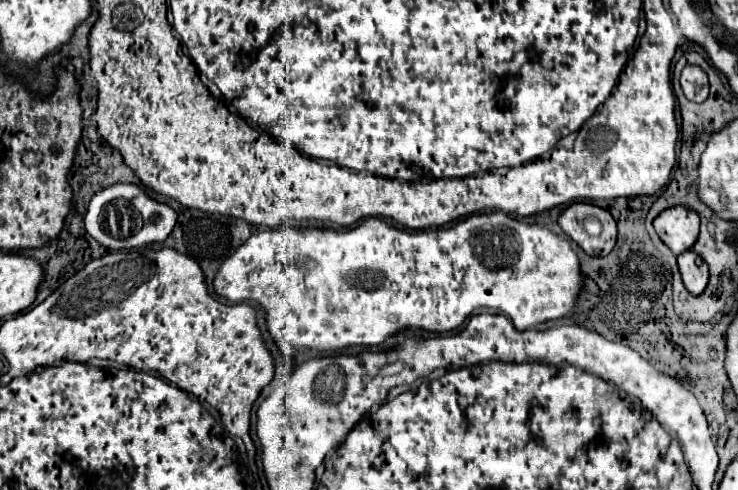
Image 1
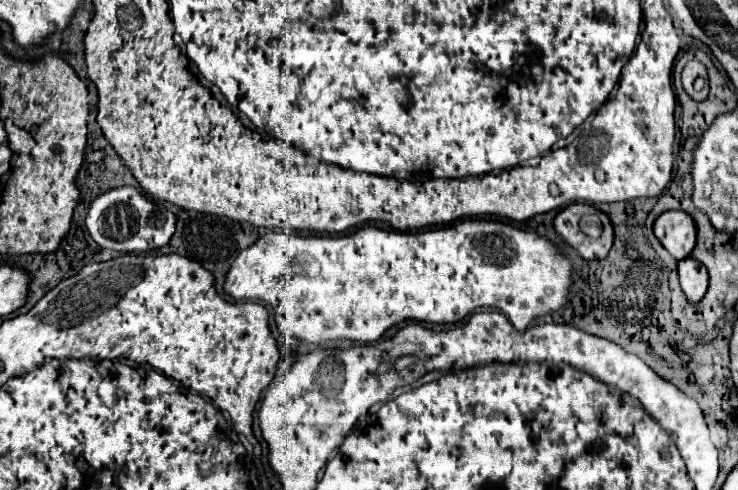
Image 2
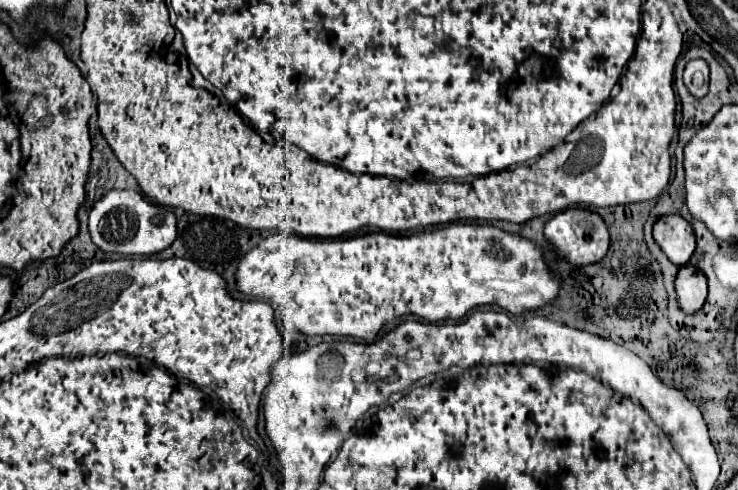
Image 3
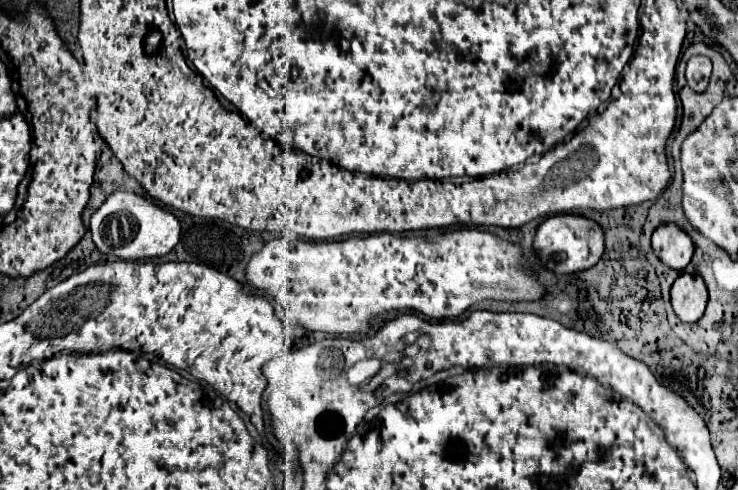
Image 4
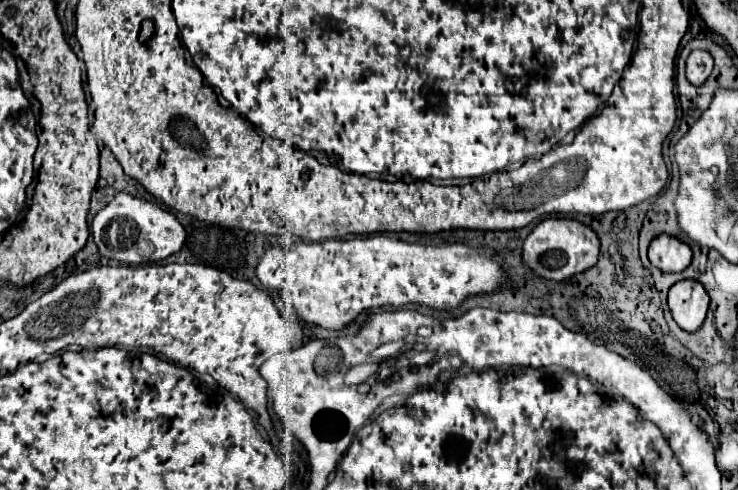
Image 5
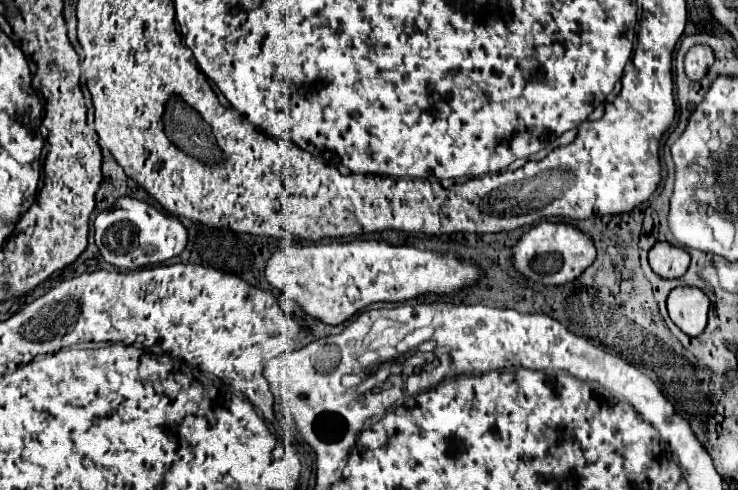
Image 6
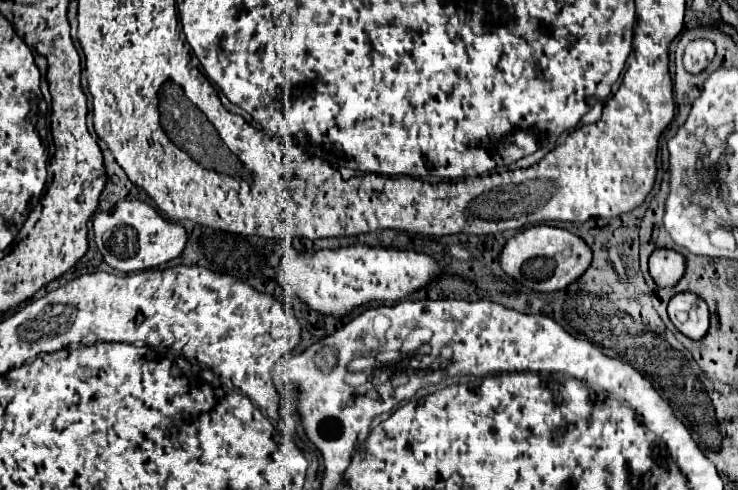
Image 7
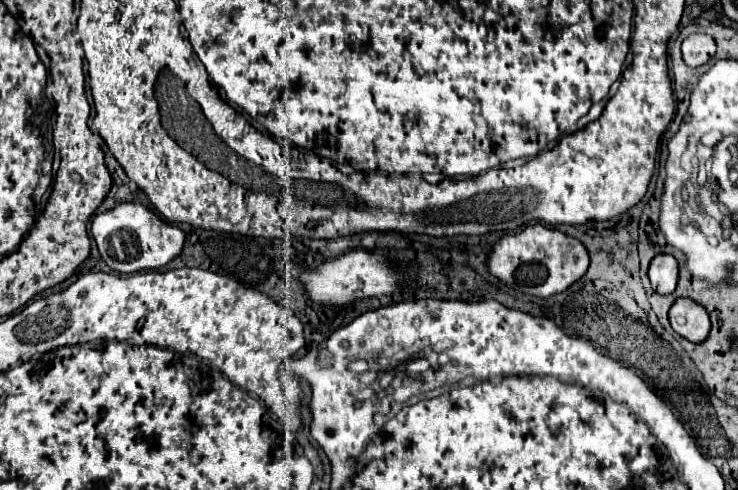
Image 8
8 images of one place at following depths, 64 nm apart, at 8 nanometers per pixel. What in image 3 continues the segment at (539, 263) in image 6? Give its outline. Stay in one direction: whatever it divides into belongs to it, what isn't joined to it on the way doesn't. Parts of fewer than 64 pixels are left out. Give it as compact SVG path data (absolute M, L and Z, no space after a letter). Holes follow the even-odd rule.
M576 208L558 212L556 216L552 216L544 226L544 238L552 242L556 256L570 262L572 266L588 266L588 264L600 262L606 256L610 246L610 236L602 218L594 212L576 210Z

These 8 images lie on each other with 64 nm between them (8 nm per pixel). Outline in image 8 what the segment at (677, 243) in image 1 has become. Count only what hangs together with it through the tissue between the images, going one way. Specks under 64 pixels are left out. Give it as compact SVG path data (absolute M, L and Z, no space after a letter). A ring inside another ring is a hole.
M660 254L650 262L650 270L648 270L648 278L650 284L654 288L656 294L672 294L676 290L676 282L678 282L678 262L674 256L668 254Z

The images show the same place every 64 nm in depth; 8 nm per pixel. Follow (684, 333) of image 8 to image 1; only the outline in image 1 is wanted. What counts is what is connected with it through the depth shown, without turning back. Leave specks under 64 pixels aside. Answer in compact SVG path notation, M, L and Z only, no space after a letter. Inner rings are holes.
M688 250L688 252L678 256L678 268L680 268L682 282L684 282L686 290L692 296L700 296L706 290L706 284L708 284L706 262L694 250Z

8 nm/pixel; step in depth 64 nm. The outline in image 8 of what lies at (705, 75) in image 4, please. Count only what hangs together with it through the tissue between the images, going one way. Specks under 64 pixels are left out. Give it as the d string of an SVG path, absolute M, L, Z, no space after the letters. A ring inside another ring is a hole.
M690 34L684 42L682 42L682 56L684 62L692 68L706 64L716 52L716 44L714 38L708 34Z

